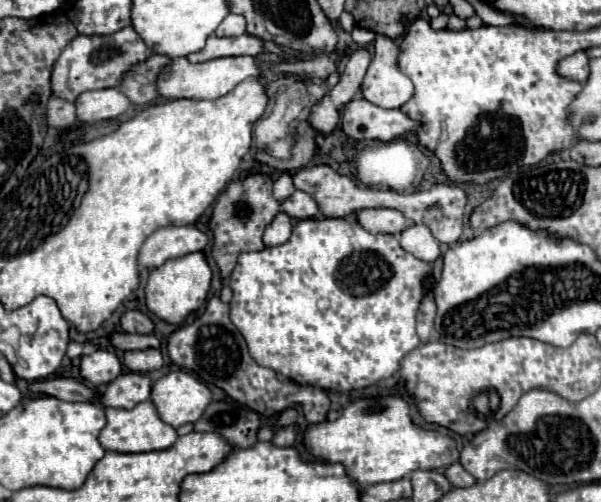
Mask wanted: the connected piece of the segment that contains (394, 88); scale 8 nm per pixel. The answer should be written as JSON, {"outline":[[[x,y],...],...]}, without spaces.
{"outline":[[[376,36],[376,54],[362,82],[362,96],[380,108],[400,108],[414,96],[408,76],[396,68],[398,44],[392,38]]]}

